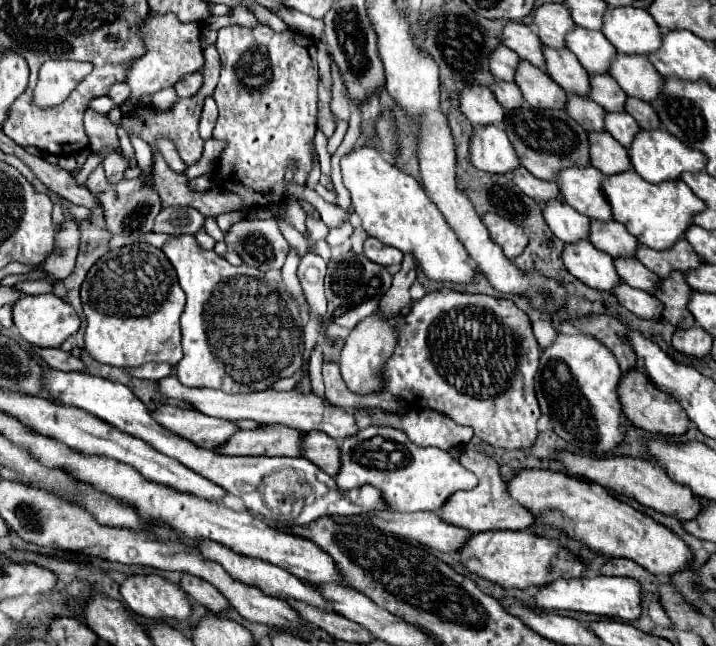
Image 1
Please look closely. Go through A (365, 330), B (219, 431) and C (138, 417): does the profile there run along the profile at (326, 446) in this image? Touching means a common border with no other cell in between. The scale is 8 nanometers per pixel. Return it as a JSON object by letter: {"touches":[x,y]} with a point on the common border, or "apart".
{"A":"apart","B":"apart","C":{"touches":[318,466]}}

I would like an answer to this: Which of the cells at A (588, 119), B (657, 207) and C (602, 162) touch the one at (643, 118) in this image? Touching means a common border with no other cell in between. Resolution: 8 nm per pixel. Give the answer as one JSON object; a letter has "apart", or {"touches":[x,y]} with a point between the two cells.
{"A":"apart","B":"apart","C":"apart"}

